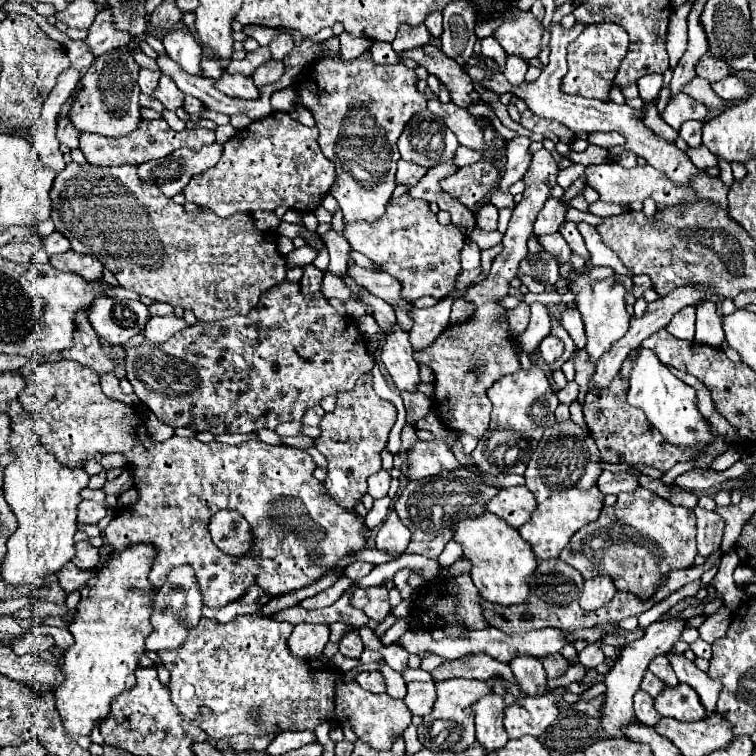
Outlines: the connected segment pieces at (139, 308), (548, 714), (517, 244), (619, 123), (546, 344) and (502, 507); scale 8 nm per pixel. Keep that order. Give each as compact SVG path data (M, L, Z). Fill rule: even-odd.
M114 297L96 299L88 311L88 321L110 345L124 345L142 333L150 321L150 309L142 301L120 301Z
M582 682L570 683L568 687L558 687L552 693L540 697L520 697L504 711L504 727L510 739L520 739L524 735L540 737L558 717L558 699L564 691L582 693L588 687Z
M546 149L536 151L524 175L524 183L526 183L524 197L514 207L512 219L502 239L504 251L492 261L492 269L488 271L488 275L482 281L470 285L462 295L468 303L474 305L472 317L468 317L464 323L450 325L428 347L414 351L416 361L420 365L428 365L436 377L432 409L438 411L438 417L444 423L444 427L456 433L466 433L466 435L472 435L474 439L480 439L488 431L490 411L492 411L490 399L486 397L486 389L500 377L516 373L520 369L520 359L518 359L520 343L510 333L508 319L506 319L508 309L502 307L500 303L504 297L508 297L510 281L518 275L518 263L528 255L526 241L532 237L536 215L544 207L544 201L550 197L552 187L556 185L556 177L558 177L558 163L554 161L554 157ZM474 367L482 367L482 373L472 375L470 369Z
M576 23L572 29L562 29L560 25L552 27L552 39L550 39L550 63L542 69L542 75L534 81L534 83L522 83L518 87L512 87L508 83L508 79L502 73L494 73L492 77L488 77L484 81L486 89L492 89L494 93L502 95L502 93L514 93L518 97L522 97L526 101L526 105L538 113L540 117L546 119L556 119L560 123L564 123L566 127L570 127L576 133L592 133L592 131L618 131L626 137L626 143L623 146L611 147L608 149L610 156L618 157L624 150L634 151L638 157L644 157L648 161L648 165L664 171L676 185L688 185L690 177L694 177L696 173L700 173L700 169L674 145L668 143L666 139L654 135L646 125L644 125L644 111L642 109L634 109L628 105L616 105L612 101L596 101L596 99L584 99L584 97L574 97L574 95L564 95L560 91L560 84L563 77L568 71L567 65L567 48L570 41L574 41L580 31L584 29L582 23Z
M548 335L548 337L542 339L538 351L540 351L540 355L542 355L542 359L544 359L546 363L552 363L552 361L556 361L556 359L562 357L562 353L564 353L564 343L562 343L558 337Z
M508 487L502 489L492 501L488 501L488 511L504 519L514 529L520 529L536 509L536 499L528 493L528 487Z

